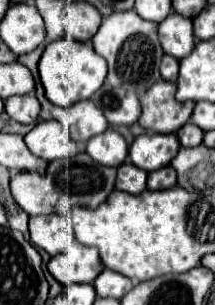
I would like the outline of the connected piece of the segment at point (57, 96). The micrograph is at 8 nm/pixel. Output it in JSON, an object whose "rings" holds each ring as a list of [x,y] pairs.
{"rings":[[[59,38],[47,44],[39,60],[39,76],[45,88],[45,96],[57,106],[67,106],[75,104],[75,100],[87,100],[91,94],[99,90],[107,76],[107,62],[93,50],[89,42]]]}

